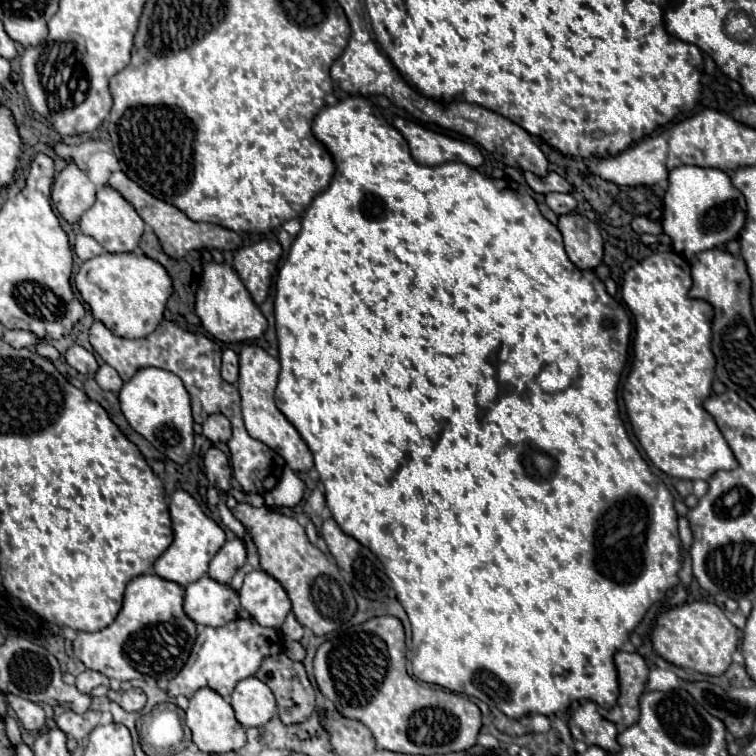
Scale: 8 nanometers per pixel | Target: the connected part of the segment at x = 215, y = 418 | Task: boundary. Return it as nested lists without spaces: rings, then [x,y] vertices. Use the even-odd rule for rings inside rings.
[[[211,415],[203,423],[203,435],[211,439],[215,445],[217,443],[227,443],[231,439],[231,423],[223,415]]]

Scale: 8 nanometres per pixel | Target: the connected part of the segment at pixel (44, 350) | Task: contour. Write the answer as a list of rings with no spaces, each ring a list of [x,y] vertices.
[[[41,341],[39,344],[37,344],[35,349],[39,355],[49,359],[50,361],[60,358],[60,353],[57,351],[57,349],[45,341]]]

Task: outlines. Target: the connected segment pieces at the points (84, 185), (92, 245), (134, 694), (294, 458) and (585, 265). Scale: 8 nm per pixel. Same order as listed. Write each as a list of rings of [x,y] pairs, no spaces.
[[[69,163],[55,179],[51,199],[67,223],[77,223],[81,215],[95,203],[95,191],[97,189],[87,175]]]
[[[83,233],[77,235],[77,241],[75,241],[73,249],[75,249],[75,255],[81,261],[89,261],[89,259],[93,259],[93,257],[97,257],[97,255],[103,253],[103,247],[95,239],[91,239],[91,237],[83,235]]]
[[[127,689],[117,701],[125,711],[141,711],[145,707],[145,695],[141,689]]]
[[[243,345],[239,353],[239,383],[237,385],[241,393],[241,409],[243,409],[245,427],[253,439],[265,443],[275,453],[279,453],[285,459],[289,469],[293,469],[295,473],[307,473],[313,469],[313,455],[307,443],[297,433],[297,429],[275,407],[277,375],[279,375],[279,361],[275,357],[267,355],[257,345]]]
[[[561,215],[559,231],[565,239],[565,251],[577,269],[593,271],[603,261],[603,237],[599,227],[583,215]]]

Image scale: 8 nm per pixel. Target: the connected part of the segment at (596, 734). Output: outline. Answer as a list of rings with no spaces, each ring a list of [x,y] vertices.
[[[581,701],[577,705],[569,719],[569,731],[585,745],[597,745],[609,753],[619,751],[615,725],[597,713],[597,705],[593,701]]]

